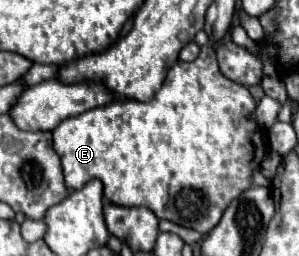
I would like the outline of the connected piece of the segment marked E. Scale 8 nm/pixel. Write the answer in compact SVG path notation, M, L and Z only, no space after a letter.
M204 45L192 61L176 61L156 95L142 103L136 99L112 101L104 107L90 109L82 115L64 119L54 131L54 149L62 159L68 189L80 189L90 179L104 183L104 197L110 203L126 207L148 207L158 219L168 219L202 235L210 233L220 221L232 199L252 187L252 173L264 159L262 127L248 119L256 109L250 91L224 77L216 63L212 45Z

